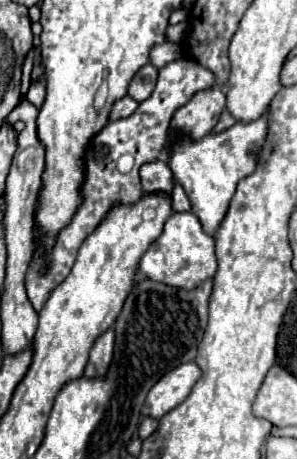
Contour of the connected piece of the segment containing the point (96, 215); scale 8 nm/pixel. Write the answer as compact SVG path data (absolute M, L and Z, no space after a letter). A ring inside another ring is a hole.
M174 60L174 62L166 64L160 70L158 84L156 84L152 96L146 98L144 102L140 102L138 110L132 116L106 124L106 128L90 142L90 148L86 152L86 184L82 186L82 196L84 196L82 208L74 214L72 222L60 232L58 242L56 242L56 246L52 250L50 268L44 270L42 252L36 250L34 260L32 260L32 264L28 268L28 274L26 274L28 300L30 300L30 304L34 306L36 312L42 310L42 306L50 298L50 292L70 274L70 268L72 268L72 264L76 260L78 248L100 226L100 222L106 218L106 214L118 204L136 204L142 198L144 190L142 190L142 184L140 184L140 166L144 166L148 162L156 162L160 158L160 154L164 152L166 138L168 138L166 130L168 130L172 114L178 108L182 108L184 104L188 104L190 98L196 92L208 90L214 84L216 84L214 72L210 72L202 64L198 64L194 60ZM119 159L122 161L123 166L130 162L133 163L130 174L120 174L118 172L116 160Z

